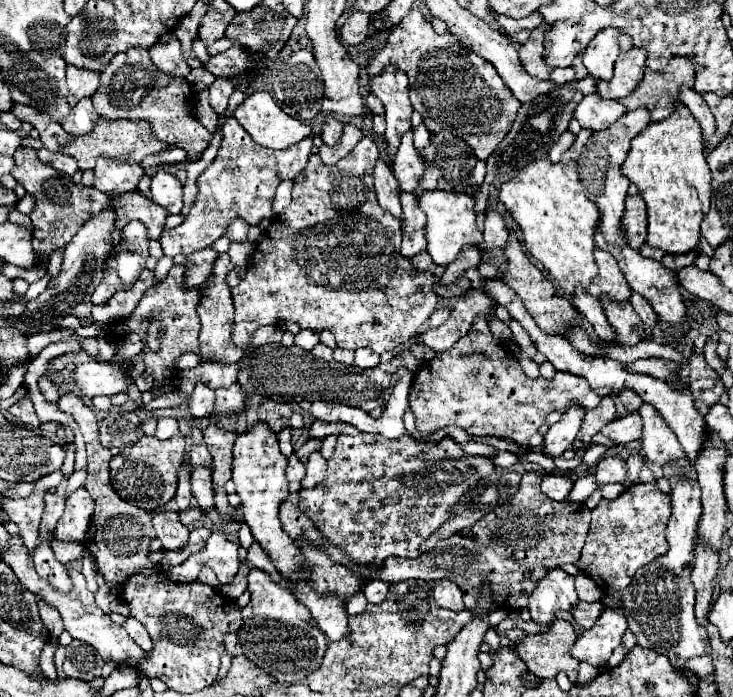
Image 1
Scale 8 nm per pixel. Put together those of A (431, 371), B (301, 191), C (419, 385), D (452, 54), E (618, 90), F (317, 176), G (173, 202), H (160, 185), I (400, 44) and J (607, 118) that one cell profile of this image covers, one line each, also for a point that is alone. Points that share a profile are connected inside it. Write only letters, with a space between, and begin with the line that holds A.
A C
B F
D I
E
G H
J

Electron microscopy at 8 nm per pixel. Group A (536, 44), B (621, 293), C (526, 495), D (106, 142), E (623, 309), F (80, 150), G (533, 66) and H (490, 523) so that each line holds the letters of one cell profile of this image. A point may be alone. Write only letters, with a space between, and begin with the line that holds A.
A G
B
C H
D F
E

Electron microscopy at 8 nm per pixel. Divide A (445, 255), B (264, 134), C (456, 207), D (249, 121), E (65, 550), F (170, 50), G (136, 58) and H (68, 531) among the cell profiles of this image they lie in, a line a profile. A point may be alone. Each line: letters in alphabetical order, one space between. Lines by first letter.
A C
B D
E
F
G
H

